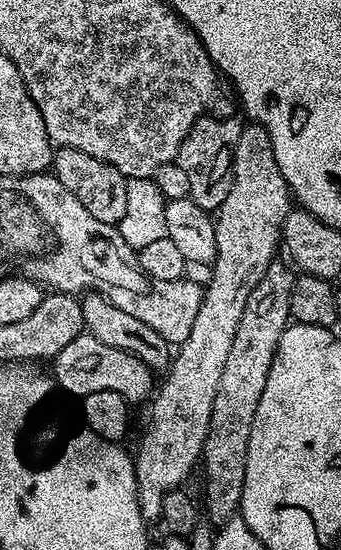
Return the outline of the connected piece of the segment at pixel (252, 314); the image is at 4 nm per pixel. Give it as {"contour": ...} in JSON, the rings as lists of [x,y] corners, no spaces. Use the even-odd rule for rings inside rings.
{"contour":[[[273,262],[266,274],[262,274],[262,282],[254,286],[250,302],[246,302],[246,310],[242,310],[242,322],[238,322],[238,334],[234,334],[230,354],[226,354],[218,394],[214,396],[210,430],[206,434],[202,453],[202,508],[206,519],[214,526],[224,525],[239,513],[242,490],[246,486],[246,450],[250,446],[250,426],[254,426],[254,414],[258,414],[258,402],[262,398],[262,390],[266,390],[266,378],[270,378],[270,366],[274,362],[278,342],[290,323],[290,298],[297,273],[287,263],[284,264]]]}

